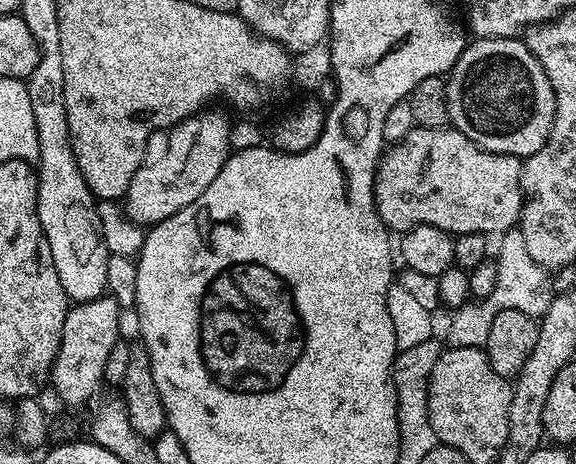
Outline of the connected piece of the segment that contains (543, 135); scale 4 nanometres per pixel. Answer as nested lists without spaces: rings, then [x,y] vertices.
[[[473,38],[458,57],[451,71],[446,76],[446,105],[448,123],[461,131],[470,141],[482,149],[499,155],[514,155],[523,161],[529,155],[538,153],[550,137],[556,113],[556,91],[546,77],[546,69],[534,57],[534,53],[524,44],[523,38],[477,39]]]

